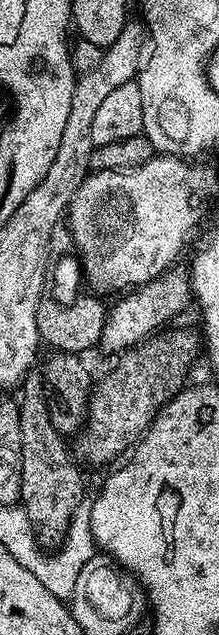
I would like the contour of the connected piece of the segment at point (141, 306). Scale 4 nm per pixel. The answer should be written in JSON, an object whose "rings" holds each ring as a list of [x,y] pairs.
{"rings":[[[167,271],[155,281],[147,285],[131,288],[125,295],[119,296],[115,305],[109,306],[102,332],[100,349],[113,355],[121,355],[127,349],[146,341],[151,335],[157,334],[165,321],[170,321],[186,304],[191,304],[192,290],[190,278],[185,272]]]}

